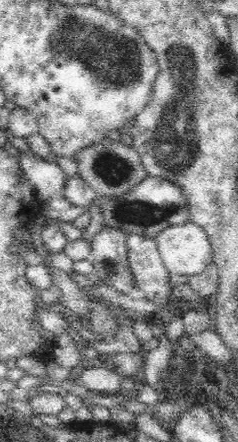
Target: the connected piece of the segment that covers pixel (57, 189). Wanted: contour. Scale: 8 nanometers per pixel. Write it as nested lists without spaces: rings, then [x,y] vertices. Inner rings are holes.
[[[22,152],[16,158],[41,204],[54,197],[64,197],[67,176],[51,158],[31,157]]]

